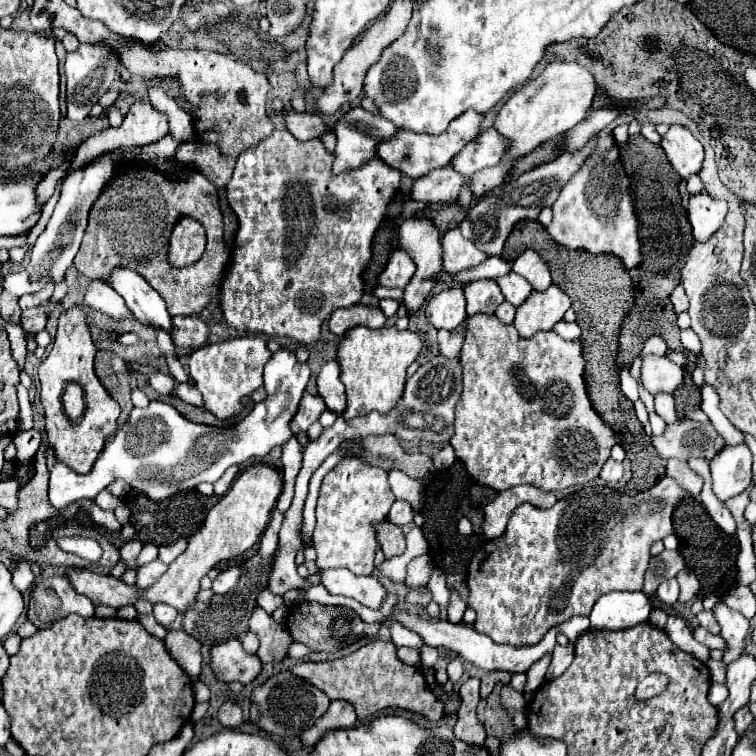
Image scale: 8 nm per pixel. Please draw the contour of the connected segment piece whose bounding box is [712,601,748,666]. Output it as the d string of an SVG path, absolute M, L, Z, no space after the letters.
M722 601L714 605L712 609L718 625L720 625L720 635L724 637L726 645L728 645L728 653L724 653L724 664L730 665L736 661L736 657L740 657L742 649L744 649L744 641L748 635L748 619L744 619L738 611L726 607Z

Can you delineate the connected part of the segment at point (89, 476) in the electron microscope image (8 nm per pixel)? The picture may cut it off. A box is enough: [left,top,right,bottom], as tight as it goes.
[48,349,308,511]

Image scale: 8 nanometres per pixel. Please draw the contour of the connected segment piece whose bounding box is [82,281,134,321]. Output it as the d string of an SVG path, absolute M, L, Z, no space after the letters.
M90 281L82 305L98 309L98 311L102 311L104 315L108 315L114 321L134 319L132 311L126 309L124 299L110 285L104 285L104 281Z

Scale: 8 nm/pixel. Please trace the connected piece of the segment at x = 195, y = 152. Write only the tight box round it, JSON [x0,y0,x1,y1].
[176,141,234,189]

